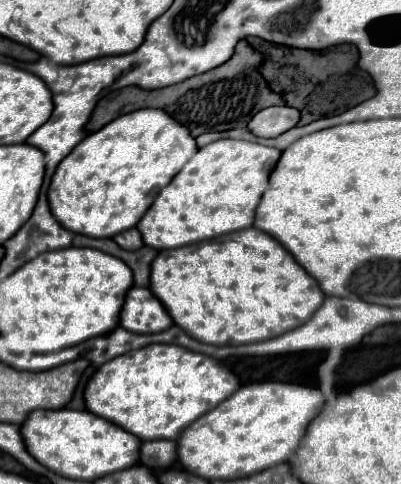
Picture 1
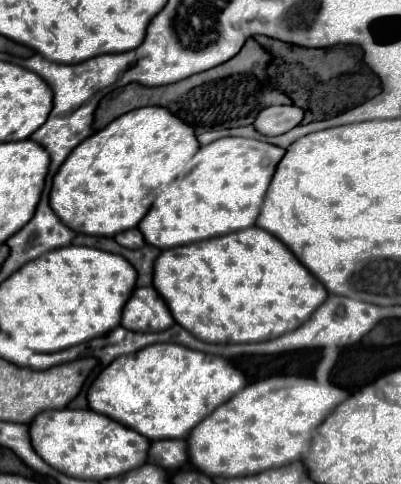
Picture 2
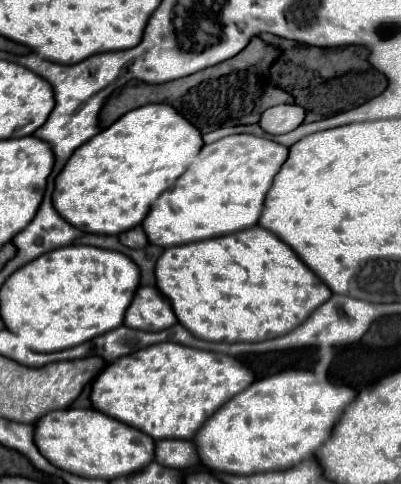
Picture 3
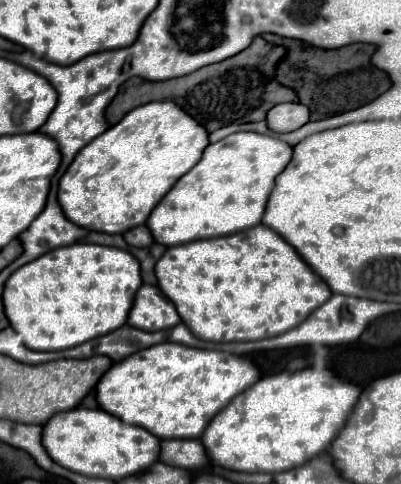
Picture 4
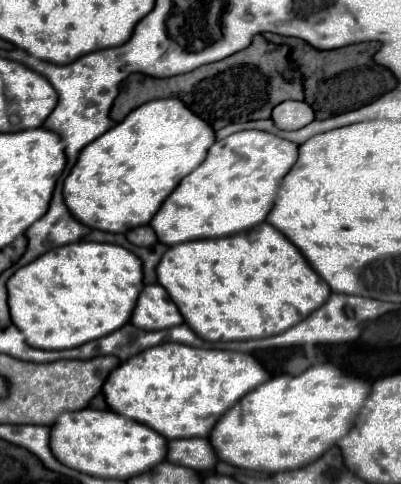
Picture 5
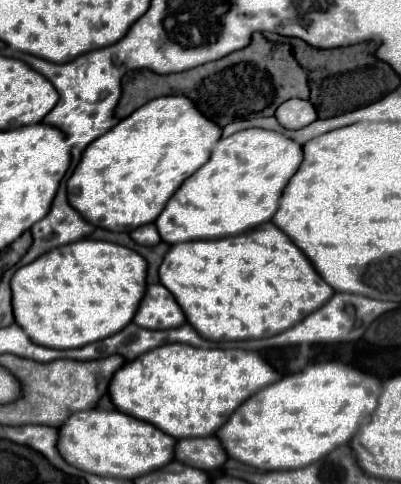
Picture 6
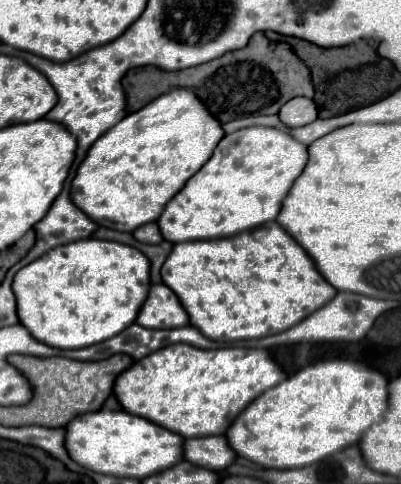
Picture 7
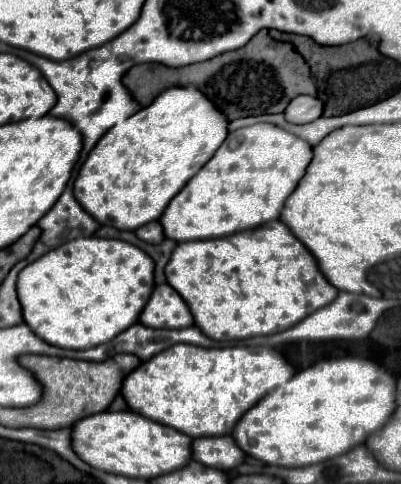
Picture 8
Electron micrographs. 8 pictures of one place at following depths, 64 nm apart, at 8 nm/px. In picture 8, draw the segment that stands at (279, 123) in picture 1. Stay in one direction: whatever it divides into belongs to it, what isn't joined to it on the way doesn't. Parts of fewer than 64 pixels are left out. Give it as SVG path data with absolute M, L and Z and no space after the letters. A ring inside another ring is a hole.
M296 96L288 104L284 116L292 124L306 124L306 122L312 122L312 120L320 118L322 112L324 112L324 104L318 98L314 98L314 96Z

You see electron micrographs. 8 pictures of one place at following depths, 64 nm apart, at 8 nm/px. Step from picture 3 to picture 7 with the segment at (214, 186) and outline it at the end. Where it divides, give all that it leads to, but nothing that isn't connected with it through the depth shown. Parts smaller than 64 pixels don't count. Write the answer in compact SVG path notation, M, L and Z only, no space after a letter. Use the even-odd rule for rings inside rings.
M250 126L238 132L224 136L214 150L212 158L186 182L186 186L166 204L162 216L158 218L160 232L168 242L186 242L186 240L210 240L210 238L228 238L240 234L264 222L276 220L282 200L290 192L292 184L300 176L308 162L308 146L300 144L288 132L268 126Z

